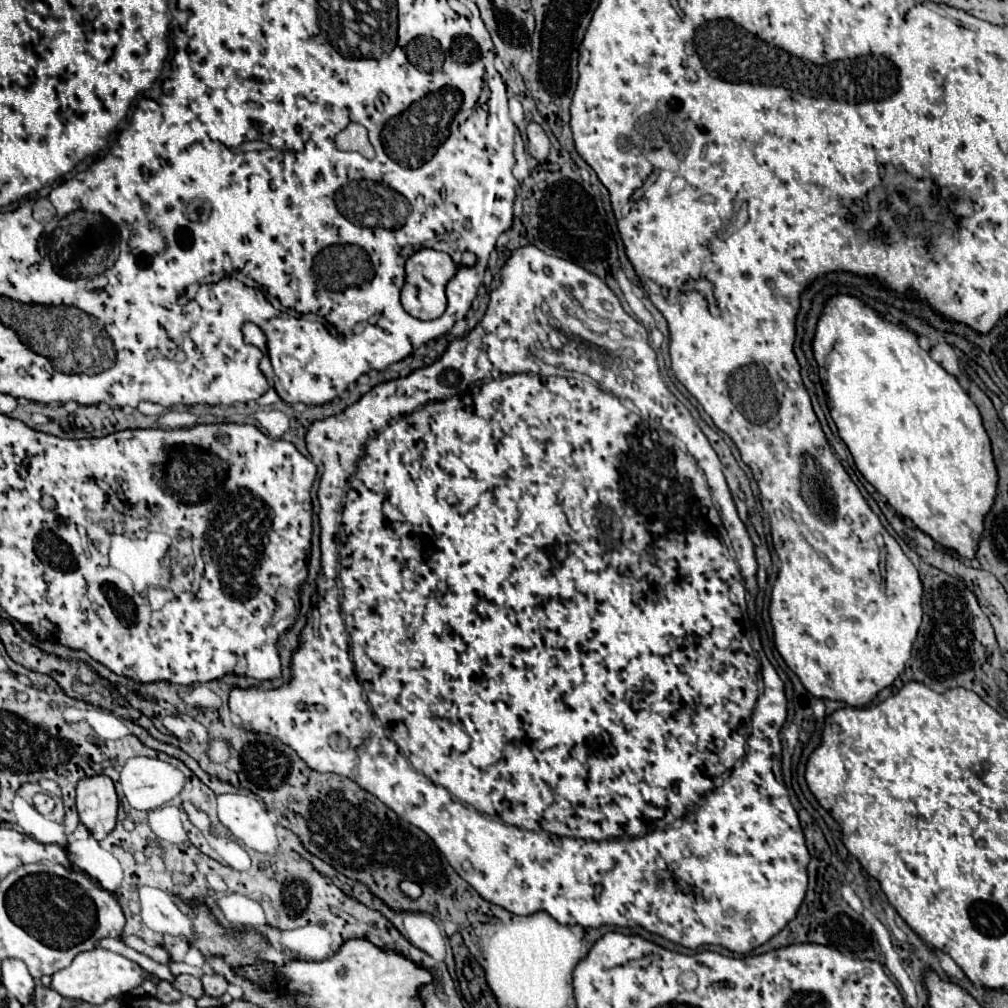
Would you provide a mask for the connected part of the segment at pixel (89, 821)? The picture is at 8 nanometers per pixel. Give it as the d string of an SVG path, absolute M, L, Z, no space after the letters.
M83 778L77 784L77 812L91 836L103 840L117 822L117 794L111 778Z

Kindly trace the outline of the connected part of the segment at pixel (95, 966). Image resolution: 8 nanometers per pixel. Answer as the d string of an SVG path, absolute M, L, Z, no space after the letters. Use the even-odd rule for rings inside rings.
M97 946L97 950L89 950L85 954L79 954L71 962L71 966L55 972L51 976L49 988L53 988L65 1000L81 1000L81 1002L97 1006L109 998L127 994L129 990L137 988L141 982L143 982L143 970L133 960Z

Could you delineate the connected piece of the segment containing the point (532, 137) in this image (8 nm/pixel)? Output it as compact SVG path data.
M531 122L527 126L527 150L535 160L545 160L550 153L551 143L545 130L537 124Z

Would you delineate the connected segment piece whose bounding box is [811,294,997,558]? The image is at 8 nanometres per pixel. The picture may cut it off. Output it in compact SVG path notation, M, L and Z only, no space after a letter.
M835 294L831 296L821 310L821 316L817 320L817 328L815 328L815 338L811 342L811 350L817 362L823 364L825 374L827 374L827 394L829 394L829 412L831 418L837 426L837 432L841 436L841 440L847 444L855 466L859 468L859 472L865 476L865 480L869 484L873 484L873 488L883 494L887 498L887 502L895 508L897 514L907 516L913 520L913 524L927 532L935 542L939 542L945 548L955 550L959 556L963 558L973 558L981 540L981 522L985 518L985 514L989 512L989 506L993 506L993 494L997 490L997 470L993 464L993 454L991 454L991 442L987 438L987 432L983 428L981 422L981 414L977 410L977 406L973 404L973 400L969 398L969 394L959 386L957 378L951 376L941 364L937 364L927 350L923 350L917 342L917 336L899 326L899 324L891 324L885 318L881 318L871 306L867 306L865 302L861 302L859 298L851 296L851 294Z

